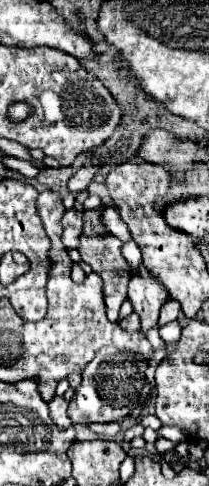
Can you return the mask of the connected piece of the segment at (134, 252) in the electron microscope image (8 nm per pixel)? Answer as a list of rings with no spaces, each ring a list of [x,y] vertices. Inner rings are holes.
[[[124,242],[124,246],[122,246],[122,254],[124,254],[124,258],[128,260],[128,264],[132,266],[132,274],[136,274],[136,270],[138,270],[138,264],[142,262],[142,254],[140,254],[140,248],[138,248],[138,244],[136,242]]]

